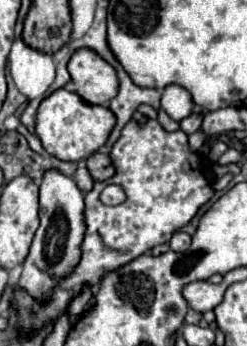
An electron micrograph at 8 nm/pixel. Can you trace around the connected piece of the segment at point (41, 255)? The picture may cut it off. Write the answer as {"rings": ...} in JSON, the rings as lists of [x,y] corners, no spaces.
{"rings":[[[57,169],[45,171],[39,185],[41,225],[33,237],[31,251],[23,263],[23,275],[19,279],[19,287],[29,291],[37,301],[49,299],[57,287],[57,277],[69,275],[73,271],[73,265],[77,265],[81,257],[81,233],[85,233],[83,209],[83,193],[77,183]]]}

